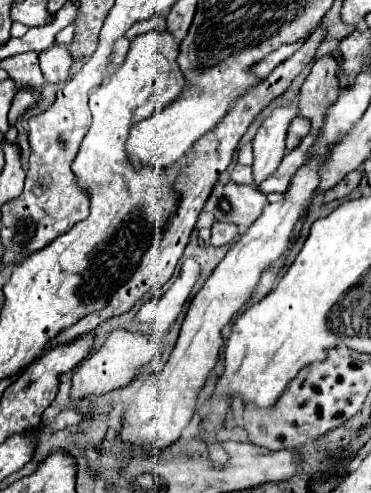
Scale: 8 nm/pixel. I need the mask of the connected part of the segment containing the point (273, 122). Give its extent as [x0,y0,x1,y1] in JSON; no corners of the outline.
[254,96,298,184]

